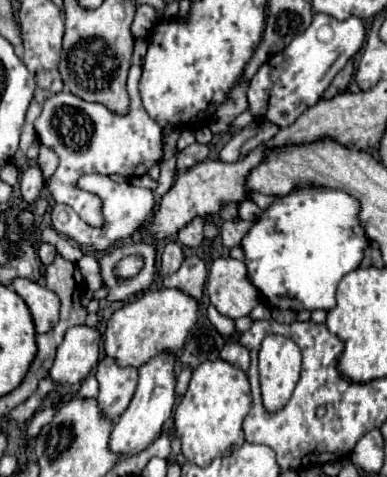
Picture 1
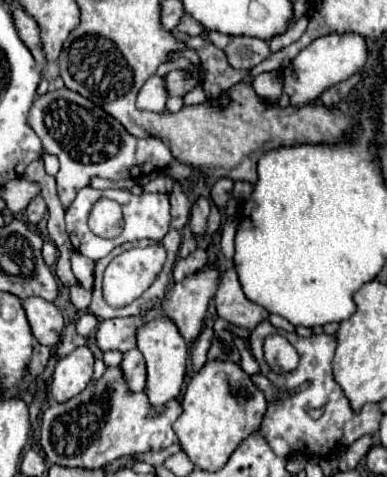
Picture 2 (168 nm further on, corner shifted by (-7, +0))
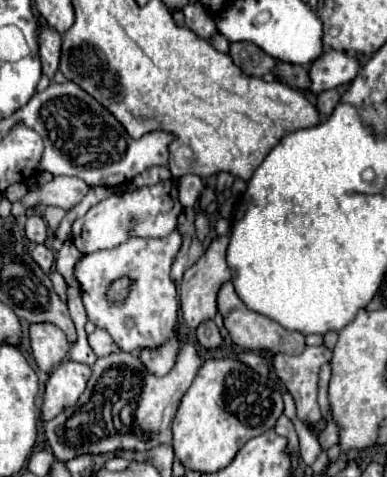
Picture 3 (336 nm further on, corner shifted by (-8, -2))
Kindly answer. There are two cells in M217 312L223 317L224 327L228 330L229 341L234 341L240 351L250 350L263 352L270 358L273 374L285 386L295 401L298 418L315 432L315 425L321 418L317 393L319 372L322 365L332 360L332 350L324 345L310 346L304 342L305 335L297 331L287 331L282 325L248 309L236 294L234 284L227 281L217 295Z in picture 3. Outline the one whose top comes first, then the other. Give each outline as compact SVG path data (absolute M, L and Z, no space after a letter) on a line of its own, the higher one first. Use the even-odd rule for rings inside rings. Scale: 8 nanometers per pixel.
M231 281L224 283L222 288L220 288L220 292L218 292L217 312L223 317L224 327L226 327L229 333L229 341L234 341L240 347L237 348L240 351L263 352L263 350L268 350L273 354L298 355L307 347L307 344L304 342L305 335L302 335L302 333L287 331L276 321L272 321L272 319L268 319L268 317L248 309L244 302L240 300L238 294L236 294L234 284Z
M307 345L302 353L298 355L287 355L285 353L273 354L268 350L263 350L263 354L270 358L273 366L273 374L285 386L295 401L298 418L315 432L315 425L321 418L320 407L318 406L317 393L319 383L319 372L322 365L328 364L332 360L332 350L324 345Z

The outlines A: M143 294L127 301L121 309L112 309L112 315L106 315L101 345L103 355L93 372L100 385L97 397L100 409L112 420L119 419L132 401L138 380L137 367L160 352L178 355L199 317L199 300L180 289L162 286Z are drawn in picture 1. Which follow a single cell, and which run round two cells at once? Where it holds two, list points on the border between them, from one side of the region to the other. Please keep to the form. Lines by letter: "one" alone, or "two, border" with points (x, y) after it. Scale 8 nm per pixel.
A: two, border (103, 355), (112, 356), (122, 366), (129, 365), (136, 368)

